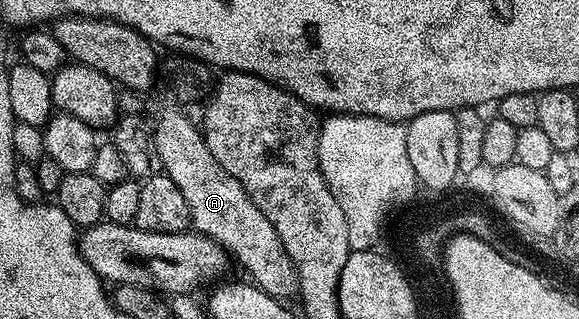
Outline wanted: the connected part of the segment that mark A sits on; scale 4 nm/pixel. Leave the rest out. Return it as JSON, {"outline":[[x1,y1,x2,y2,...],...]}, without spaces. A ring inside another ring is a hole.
{"outline":[[179,107,162,109,156,120,153,121,155,145,158,149,159,160,165,175,178,186,182,198,186,200,186,206,190,209,193,229,199,234,211,238,216,244,221,245,231,259,236,261,248,272,247,276,257,287,279,300,297,293,297,272,290,256,286,254,277,231,266,218,262,210,258,209,253,199,246,194,242,184,228,171,222,169,222,164,210,153,206,146,201,129,182,112]]}

